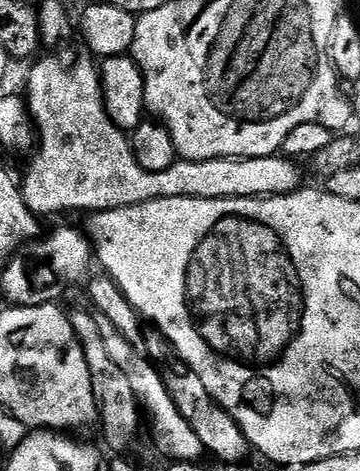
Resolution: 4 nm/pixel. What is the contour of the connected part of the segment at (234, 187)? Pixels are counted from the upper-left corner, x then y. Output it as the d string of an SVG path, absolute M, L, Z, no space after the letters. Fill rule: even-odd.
M67 47L59 48L51 57L39 56L33 62L34 66L30 69L30 78L26 81L26 93L24 92L24 100L26 108L30 110L33 128L36 130L36 141L38 137L38 150L34 153L34 158L30 161L30 166L26 169L26 174L20 177L20 188L24 203L35 213L35 215L43 215L42 213L70 213L73 209L86 209L87 214L102 213L105 209L123 209L124 207L132 207L140 203L148 203L156 199L172 199L173 197L187 197L188 199L232 199L233 197L270 197L280 193L292 193L295 189L303 184L302 169L297 160L291 159L285 155L275 155L273 157L216 157L214 159L204 159L203 161L184 161L176 160L170 167L160 171L146 171L144 167L140 167L140 163L134 155L134 148L130 146L130 138L120 127L116 127L116 123L112 123L112 119L106 110L106 104L102 98L102 74L100 65L97 60L89 52L73 53Z

